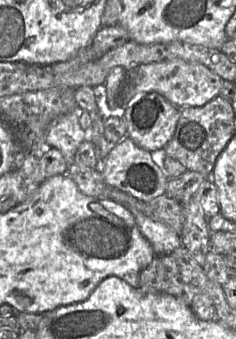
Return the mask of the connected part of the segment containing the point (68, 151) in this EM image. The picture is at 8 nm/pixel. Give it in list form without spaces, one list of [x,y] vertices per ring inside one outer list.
[[[76,107],[72,112],[54,120],[45,136],[45,142],[62,153],[68,166],[74,163],[75,152],[86,136],[79,125],[80,110]]]

